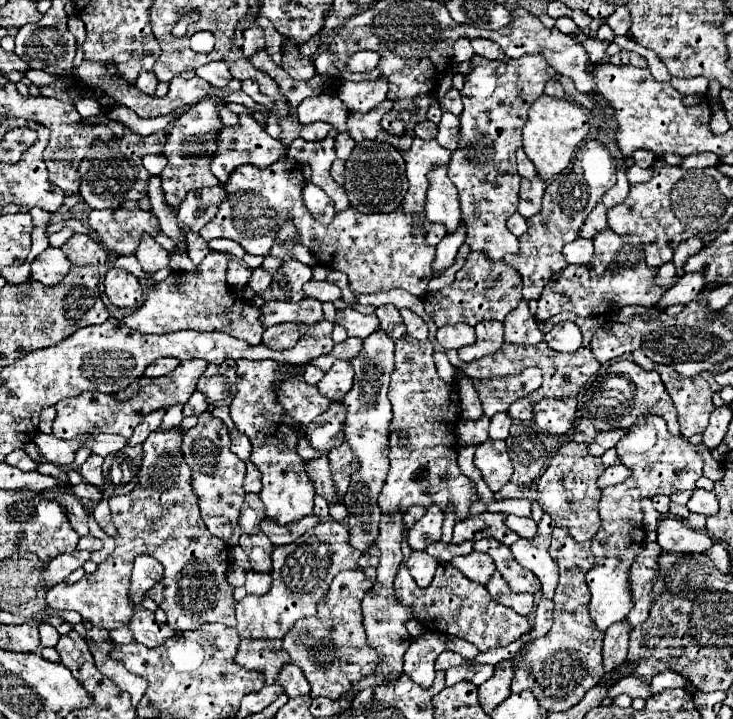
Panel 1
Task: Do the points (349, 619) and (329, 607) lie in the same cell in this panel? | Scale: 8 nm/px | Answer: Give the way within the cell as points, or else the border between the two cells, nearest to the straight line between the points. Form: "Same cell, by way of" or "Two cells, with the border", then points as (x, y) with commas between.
Same cell, by way of (337, 600)

